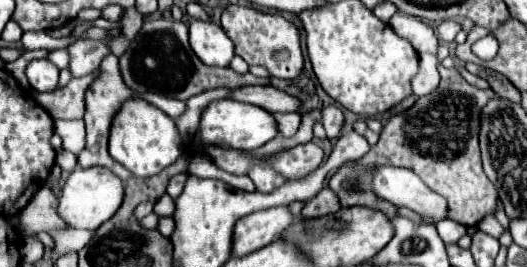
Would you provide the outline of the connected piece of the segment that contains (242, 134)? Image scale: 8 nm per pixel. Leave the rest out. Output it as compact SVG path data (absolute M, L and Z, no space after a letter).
M231 98L211 102L207 106L205 114L201 116L199 130L197 130L197 138L207 142L207 144L227 146L227 148L241 148L241 150L255 150L255 148L267 144L269 140L273 140L277 134L279 134L277 122L275 122L271 112L267 112L259 106L253 106L253 104L231 100Z

